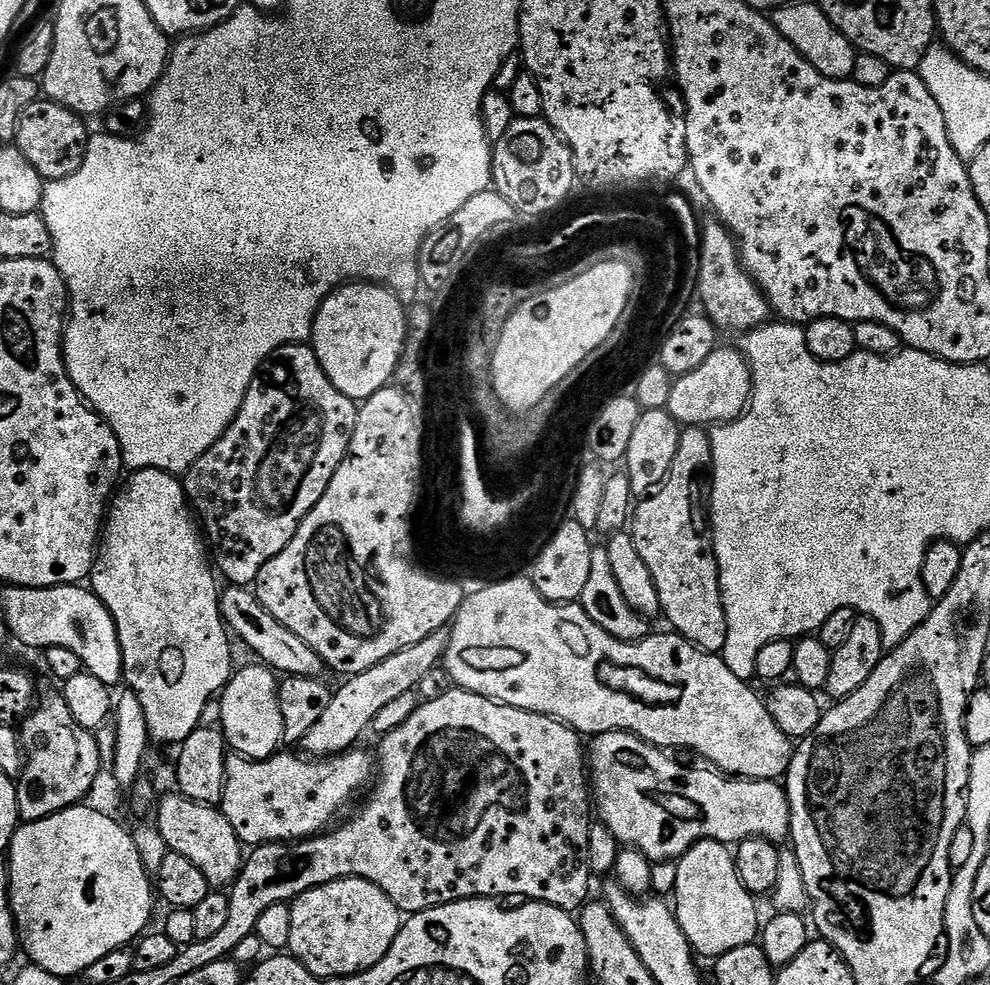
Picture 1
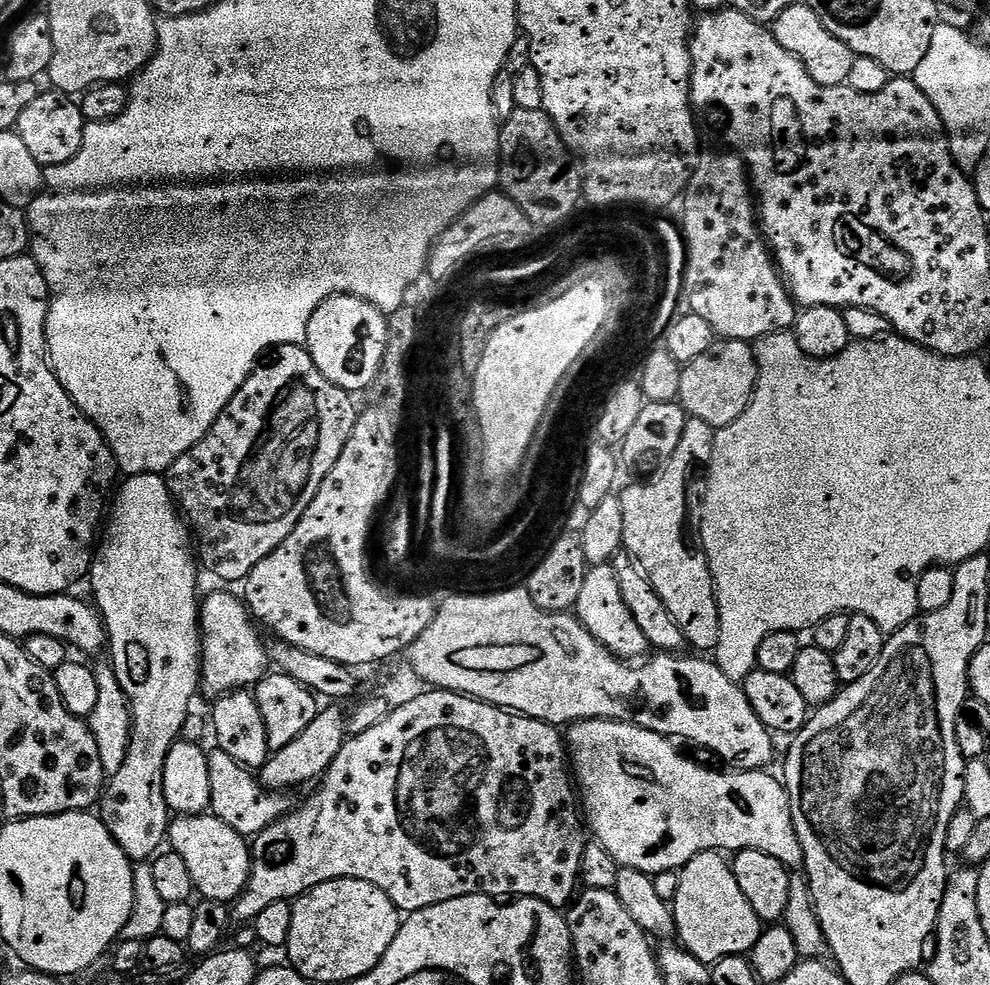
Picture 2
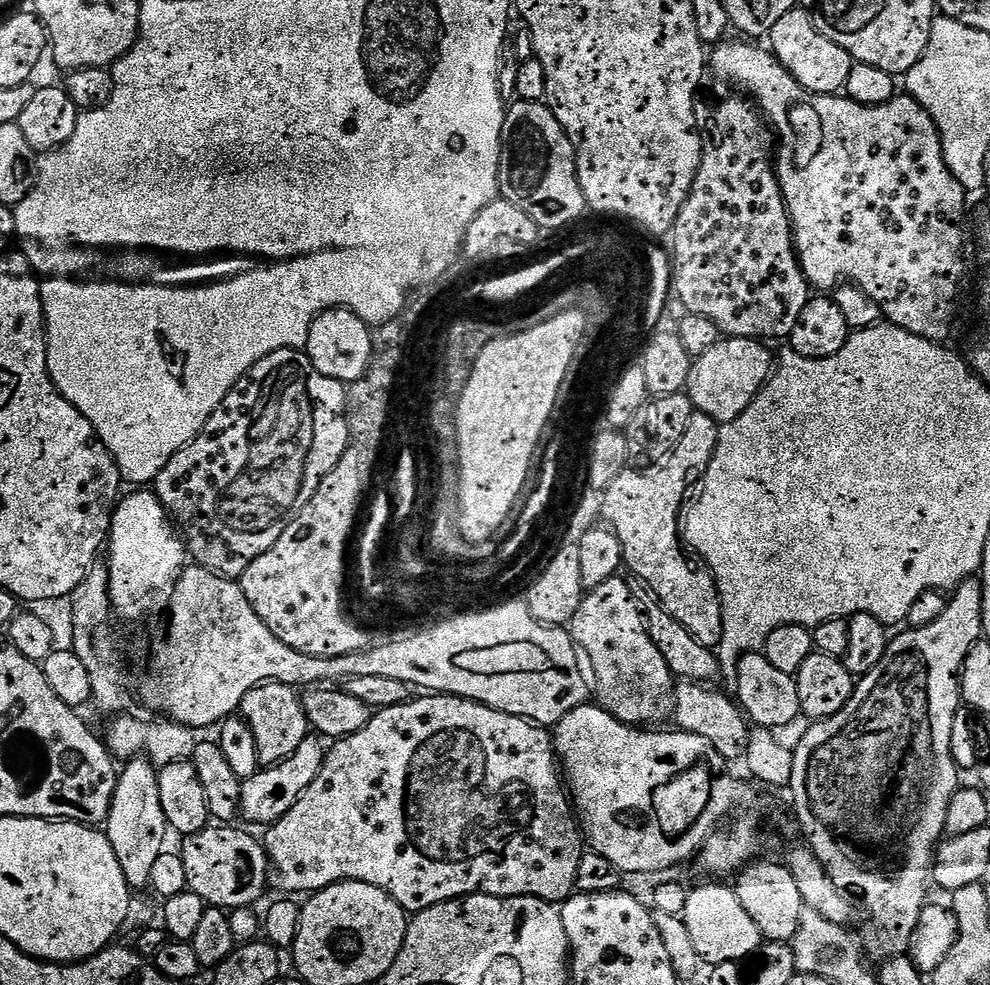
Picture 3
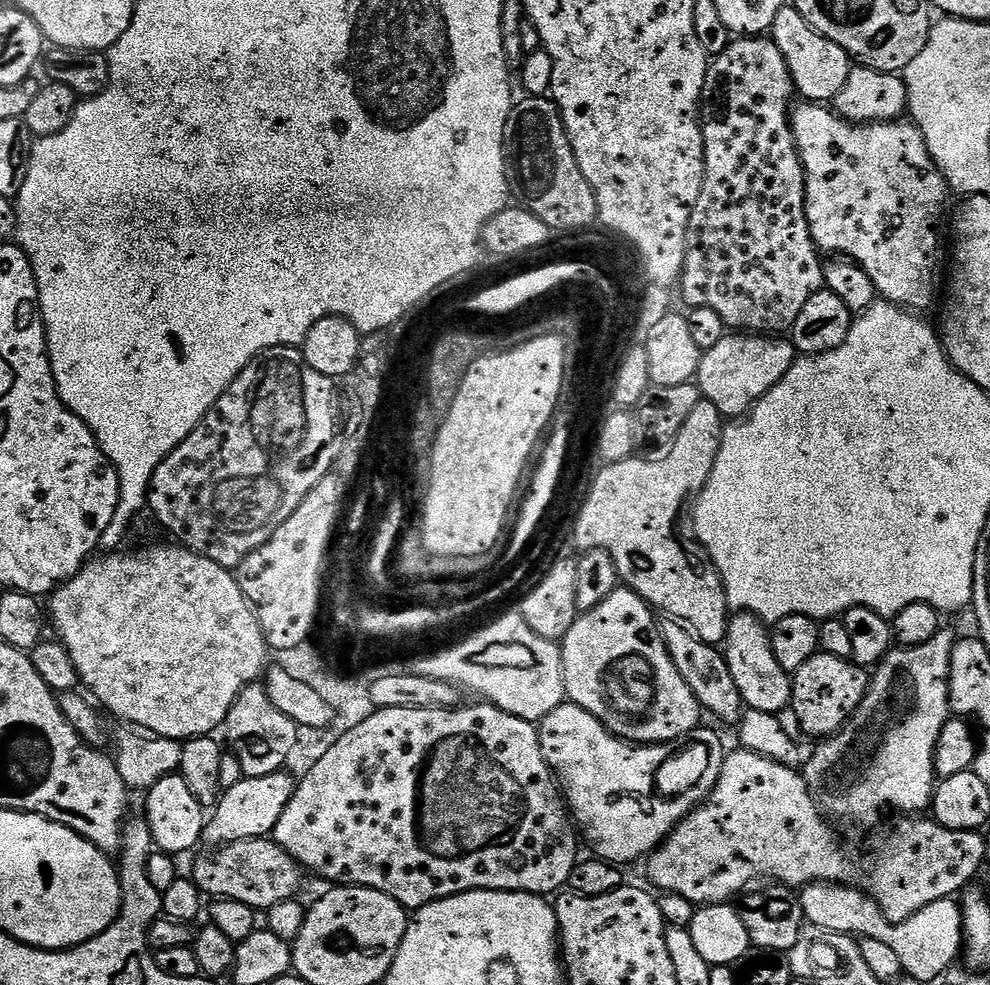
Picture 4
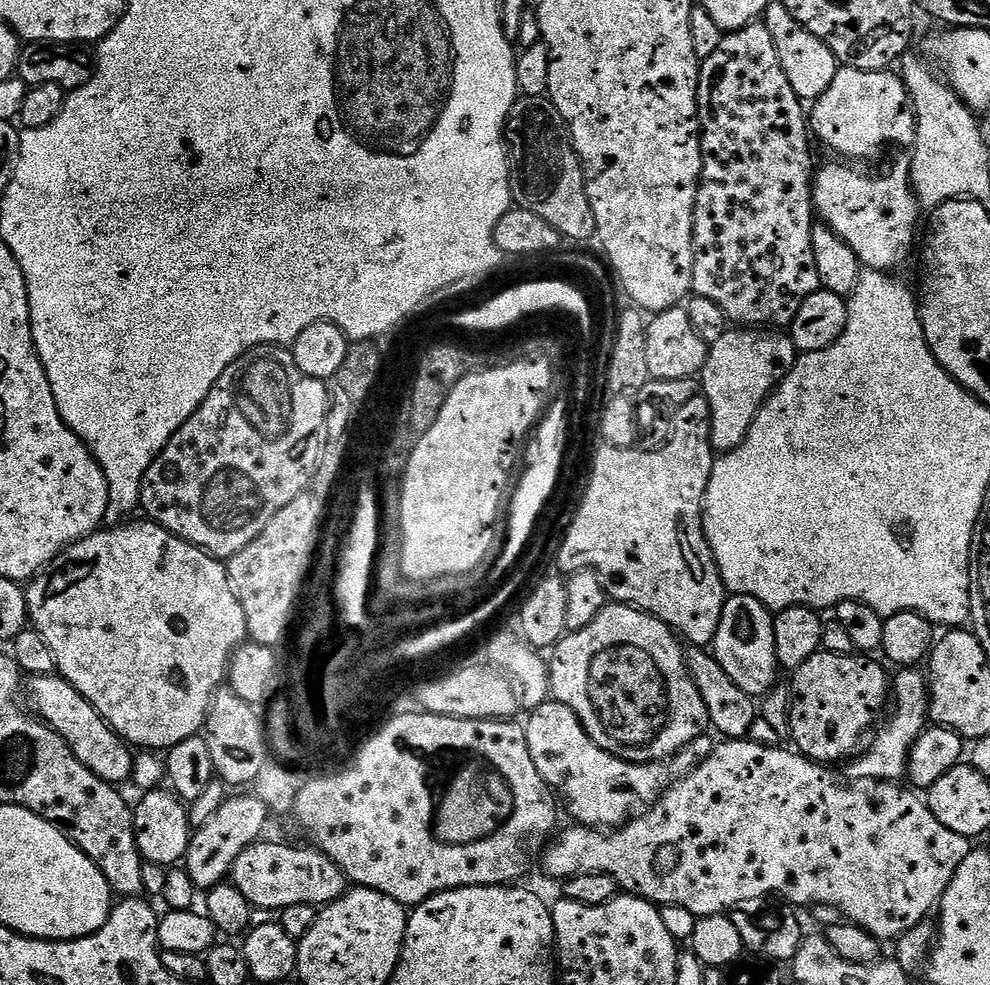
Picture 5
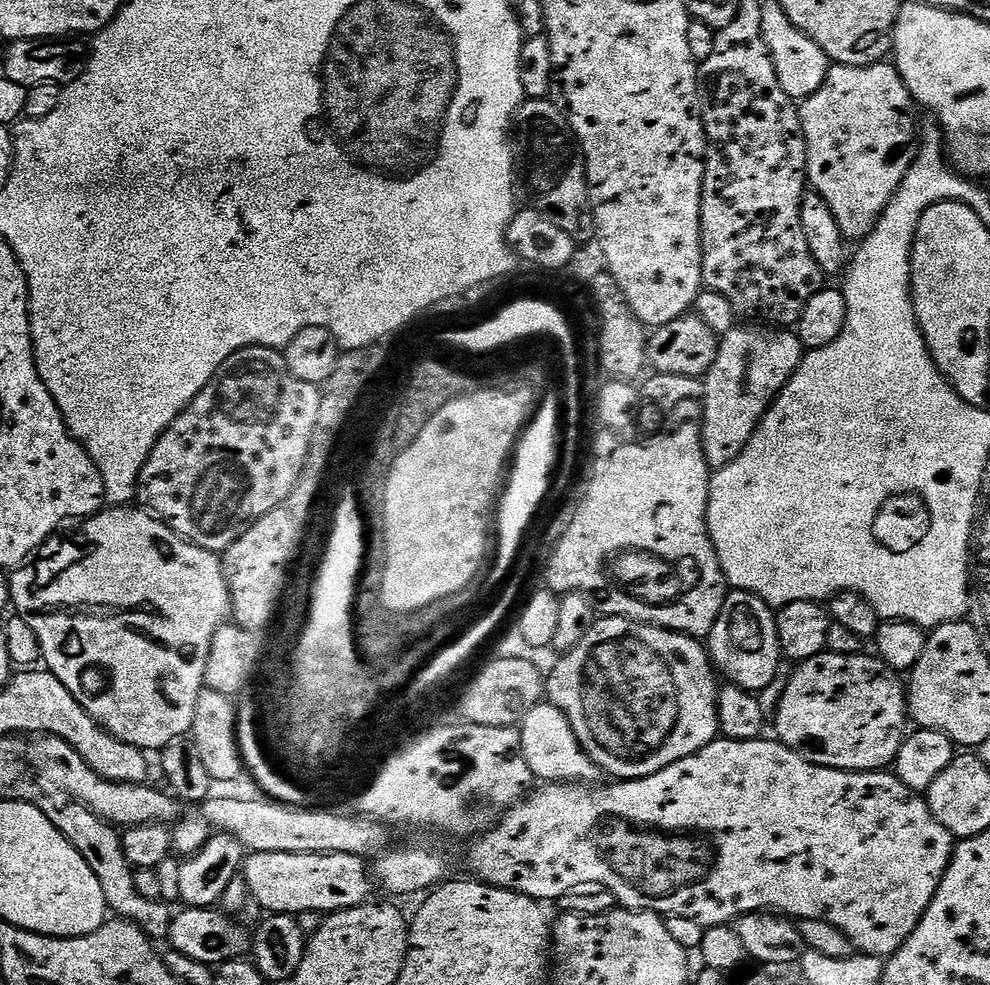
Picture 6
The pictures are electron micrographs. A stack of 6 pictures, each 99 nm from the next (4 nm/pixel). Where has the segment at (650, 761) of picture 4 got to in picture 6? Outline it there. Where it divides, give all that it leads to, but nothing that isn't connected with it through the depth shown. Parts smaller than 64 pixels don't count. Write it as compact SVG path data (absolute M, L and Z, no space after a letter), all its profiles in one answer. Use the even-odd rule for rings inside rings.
M547 702L538 703L524 715L518 725L518 731L524 757L533 777L544 782L591 781L592 772L594 773L592 760L580 749L578 738L562 710Z

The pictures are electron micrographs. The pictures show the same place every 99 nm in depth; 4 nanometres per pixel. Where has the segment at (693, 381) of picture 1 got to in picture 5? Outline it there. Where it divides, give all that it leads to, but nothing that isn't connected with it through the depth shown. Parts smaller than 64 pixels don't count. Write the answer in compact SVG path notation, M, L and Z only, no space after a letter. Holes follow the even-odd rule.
M729 330L711 344L702 373L702 394L710 402L712 446L717 453L733 452L744 441L760 407L797 359L791 335L780 330Z

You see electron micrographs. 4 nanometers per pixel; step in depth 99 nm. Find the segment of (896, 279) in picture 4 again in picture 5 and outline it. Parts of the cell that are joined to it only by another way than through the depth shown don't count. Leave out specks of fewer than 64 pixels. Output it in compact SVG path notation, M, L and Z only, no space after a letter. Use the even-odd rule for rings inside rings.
M844 162L836 163L840 164L828 164L814 176L812 203L819 219L832 228L834 234L842 238L842 242L851 246L865 269L891 273L896 270L892 268L902 267L912 252L912 243L916 240L916 223L920 220L920 212L922 213L920 199L912 188L909 165L896 164L881 176L871 176L860 169L863 167L849 166Z

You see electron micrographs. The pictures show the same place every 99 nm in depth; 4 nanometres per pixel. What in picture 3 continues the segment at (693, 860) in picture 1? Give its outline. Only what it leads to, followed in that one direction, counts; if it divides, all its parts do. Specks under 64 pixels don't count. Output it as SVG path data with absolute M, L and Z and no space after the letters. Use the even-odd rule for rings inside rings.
M708 882L701 888L692 888L688 894L688 901L684 907L683 918L686 922L686 930L690 930L690 939L694 941L694 950L698 950L701 961L705 965L715 966L722 962L744 962L747 956L752 956L756 952L756 947L762 944L762 937L758 926L750 919L750 914L742 907L742 902L738 902L735 891L728 888L724 882Z

